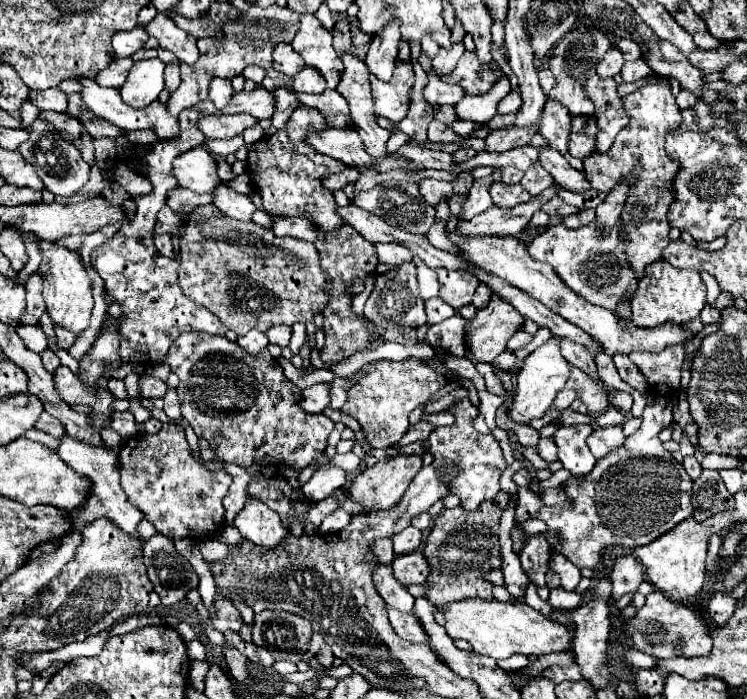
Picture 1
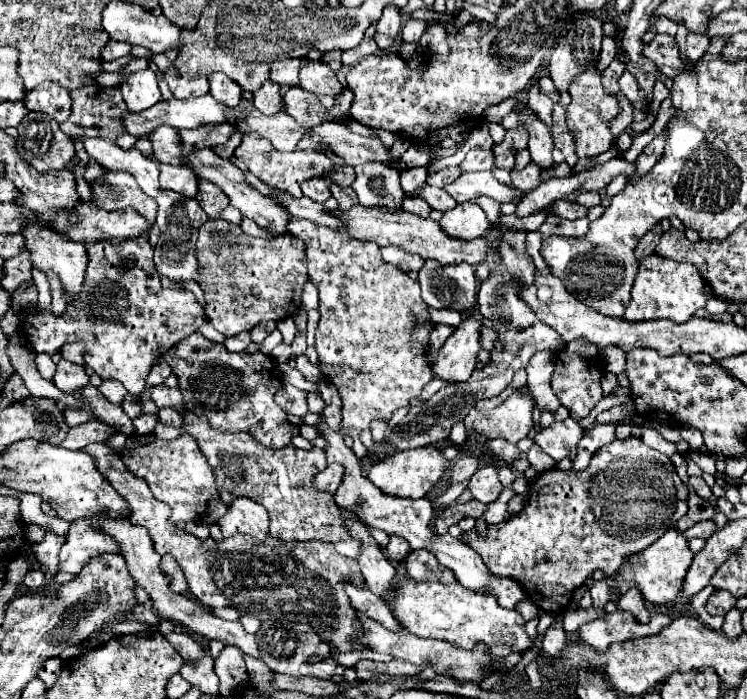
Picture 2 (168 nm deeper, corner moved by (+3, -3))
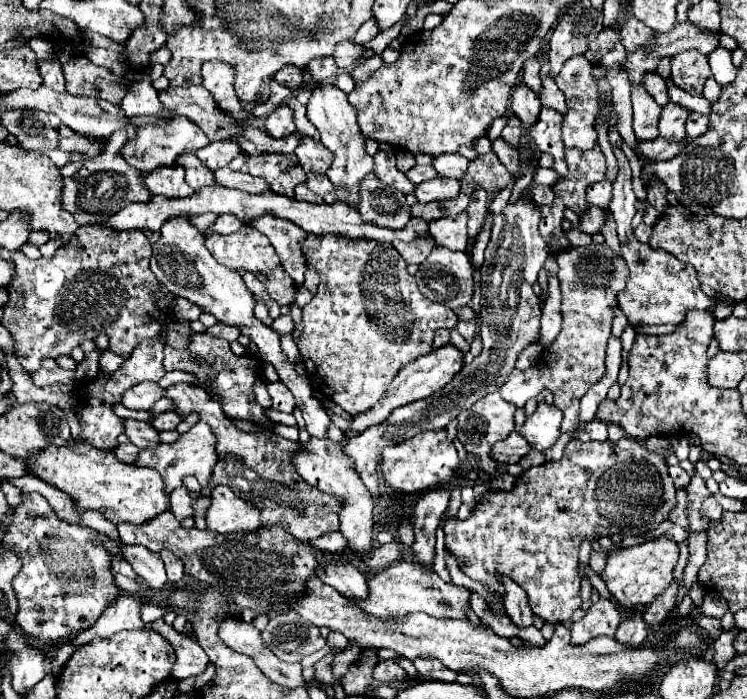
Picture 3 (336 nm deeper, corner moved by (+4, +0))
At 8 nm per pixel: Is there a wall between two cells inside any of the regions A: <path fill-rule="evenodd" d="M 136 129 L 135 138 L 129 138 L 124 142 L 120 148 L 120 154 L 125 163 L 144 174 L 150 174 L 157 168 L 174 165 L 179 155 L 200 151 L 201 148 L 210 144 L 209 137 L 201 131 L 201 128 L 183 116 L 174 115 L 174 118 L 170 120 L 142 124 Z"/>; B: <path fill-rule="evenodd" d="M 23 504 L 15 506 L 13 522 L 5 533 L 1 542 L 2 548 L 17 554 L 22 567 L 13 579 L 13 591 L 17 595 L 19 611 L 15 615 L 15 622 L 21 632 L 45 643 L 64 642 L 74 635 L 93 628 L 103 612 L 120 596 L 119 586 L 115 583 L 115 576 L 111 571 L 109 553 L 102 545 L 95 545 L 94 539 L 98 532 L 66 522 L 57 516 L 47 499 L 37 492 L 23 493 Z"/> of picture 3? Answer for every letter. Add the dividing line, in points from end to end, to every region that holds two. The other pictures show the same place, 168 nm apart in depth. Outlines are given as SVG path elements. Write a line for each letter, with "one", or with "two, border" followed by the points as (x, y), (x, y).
A: one
B: one

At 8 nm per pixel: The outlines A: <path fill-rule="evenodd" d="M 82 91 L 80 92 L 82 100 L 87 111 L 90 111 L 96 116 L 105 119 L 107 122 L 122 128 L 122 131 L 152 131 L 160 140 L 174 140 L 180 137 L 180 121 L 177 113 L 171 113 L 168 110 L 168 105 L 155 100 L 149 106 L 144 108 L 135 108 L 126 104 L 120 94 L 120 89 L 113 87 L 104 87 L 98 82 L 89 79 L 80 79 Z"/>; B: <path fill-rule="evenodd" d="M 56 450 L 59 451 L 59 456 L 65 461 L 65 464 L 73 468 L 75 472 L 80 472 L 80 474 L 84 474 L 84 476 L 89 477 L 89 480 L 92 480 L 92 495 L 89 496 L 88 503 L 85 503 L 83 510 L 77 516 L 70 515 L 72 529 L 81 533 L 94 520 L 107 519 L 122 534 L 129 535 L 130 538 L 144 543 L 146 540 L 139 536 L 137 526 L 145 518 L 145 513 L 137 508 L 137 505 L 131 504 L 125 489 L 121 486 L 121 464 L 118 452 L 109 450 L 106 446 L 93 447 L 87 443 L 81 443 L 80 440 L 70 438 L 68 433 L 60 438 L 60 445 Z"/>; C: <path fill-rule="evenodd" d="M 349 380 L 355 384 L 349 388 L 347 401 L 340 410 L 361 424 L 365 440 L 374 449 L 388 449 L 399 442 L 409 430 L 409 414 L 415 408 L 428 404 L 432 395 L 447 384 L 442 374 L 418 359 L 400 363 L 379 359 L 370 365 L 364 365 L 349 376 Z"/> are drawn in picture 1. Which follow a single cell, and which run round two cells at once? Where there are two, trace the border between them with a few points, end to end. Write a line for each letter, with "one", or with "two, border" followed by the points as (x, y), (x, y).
A: one
B: one
C: one

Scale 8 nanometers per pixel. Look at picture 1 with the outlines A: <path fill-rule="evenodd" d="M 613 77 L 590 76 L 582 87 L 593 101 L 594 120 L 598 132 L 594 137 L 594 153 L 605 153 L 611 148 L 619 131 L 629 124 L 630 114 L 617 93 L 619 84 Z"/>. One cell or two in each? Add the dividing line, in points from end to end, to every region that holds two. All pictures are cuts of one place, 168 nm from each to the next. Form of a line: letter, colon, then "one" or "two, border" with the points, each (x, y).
A: one

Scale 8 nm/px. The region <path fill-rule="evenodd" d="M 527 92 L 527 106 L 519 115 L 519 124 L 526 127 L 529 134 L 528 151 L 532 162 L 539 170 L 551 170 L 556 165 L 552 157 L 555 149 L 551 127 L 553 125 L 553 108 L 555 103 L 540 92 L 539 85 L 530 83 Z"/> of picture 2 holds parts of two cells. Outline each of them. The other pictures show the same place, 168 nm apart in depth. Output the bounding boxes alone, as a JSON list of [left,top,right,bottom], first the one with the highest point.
[[527,82,555,128],[519,106,556,170]]

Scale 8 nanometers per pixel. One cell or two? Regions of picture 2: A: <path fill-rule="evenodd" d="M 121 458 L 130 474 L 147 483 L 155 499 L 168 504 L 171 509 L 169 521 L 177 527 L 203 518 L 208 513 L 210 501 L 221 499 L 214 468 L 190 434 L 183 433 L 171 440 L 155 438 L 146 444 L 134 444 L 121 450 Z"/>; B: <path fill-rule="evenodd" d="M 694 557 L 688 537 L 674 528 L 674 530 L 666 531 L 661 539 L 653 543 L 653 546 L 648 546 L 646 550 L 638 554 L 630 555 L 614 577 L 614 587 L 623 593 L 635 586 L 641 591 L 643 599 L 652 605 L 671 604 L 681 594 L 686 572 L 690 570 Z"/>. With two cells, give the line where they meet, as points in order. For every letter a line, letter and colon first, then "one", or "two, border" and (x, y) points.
A: one
B: one

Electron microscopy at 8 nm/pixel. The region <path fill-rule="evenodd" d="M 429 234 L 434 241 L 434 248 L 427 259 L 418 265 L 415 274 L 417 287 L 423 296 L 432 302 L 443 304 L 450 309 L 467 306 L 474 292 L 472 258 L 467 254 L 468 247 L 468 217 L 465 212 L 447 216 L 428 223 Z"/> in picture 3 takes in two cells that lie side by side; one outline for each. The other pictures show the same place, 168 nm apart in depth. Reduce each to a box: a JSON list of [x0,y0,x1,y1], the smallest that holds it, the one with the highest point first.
[[428,212,468,251],[414,245,474,310]]

